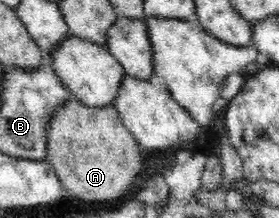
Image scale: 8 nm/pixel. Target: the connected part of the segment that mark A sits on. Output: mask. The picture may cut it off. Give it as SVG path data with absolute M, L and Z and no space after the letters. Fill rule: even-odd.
M77 99L63 103L61 109L51 113L49 129L47 129L47 151L45 161L55 169L56 175L69 195L83 201L103 202L119 199L135 185L137 175L143 169L143 149L131 135L129 128L123 124L115 106L92 108Z

